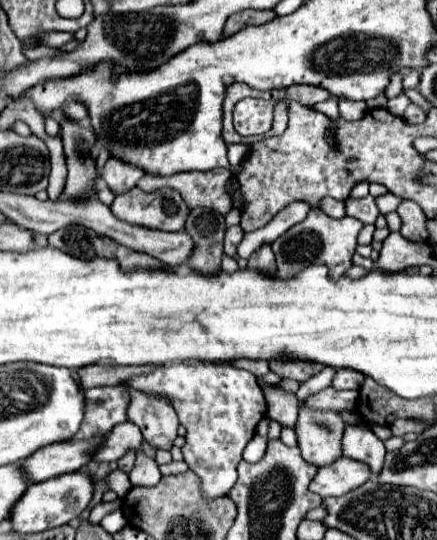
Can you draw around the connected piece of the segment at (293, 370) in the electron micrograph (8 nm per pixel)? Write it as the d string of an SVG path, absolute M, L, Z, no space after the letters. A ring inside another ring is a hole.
M269 364L269 368L281 378L293 378L299 384L303 384L305 380L309 380L311 376L323 370L323 368L317 368L317 364Z

